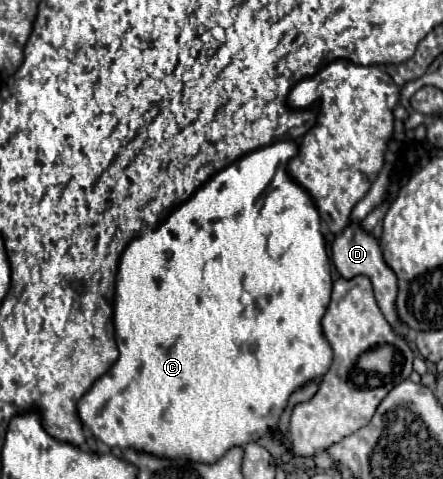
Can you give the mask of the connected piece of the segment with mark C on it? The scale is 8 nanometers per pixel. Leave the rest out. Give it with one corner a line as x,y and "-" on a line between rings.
279,141
271,147
243,155
243,159
231,163
223,171
215,173
207,183
203,183
203,187
199,187
199,191
195,191
195,195
187,203
177,207
157,229
135,237
123,251
117,271
113,315
119,359
103,377
93,383
93,387
77,403
77,411
83,423
93,431
97,439
101,439
111,449
139,447
139,451
151,451
153,455
171,455
195,459
199,463
215,463
215,459
223,457
223,451
245,445
249,441
257,441
259,437
267,435
277,425
289,395
313,377
321,377
327,373
333,351
323,335
321,319
331,299
333,281
329,271
329,257
325,251
325,239
321,233
319,211
313,205
311,195
287,173
287,163
297,155
297,151
299,145
295,141

